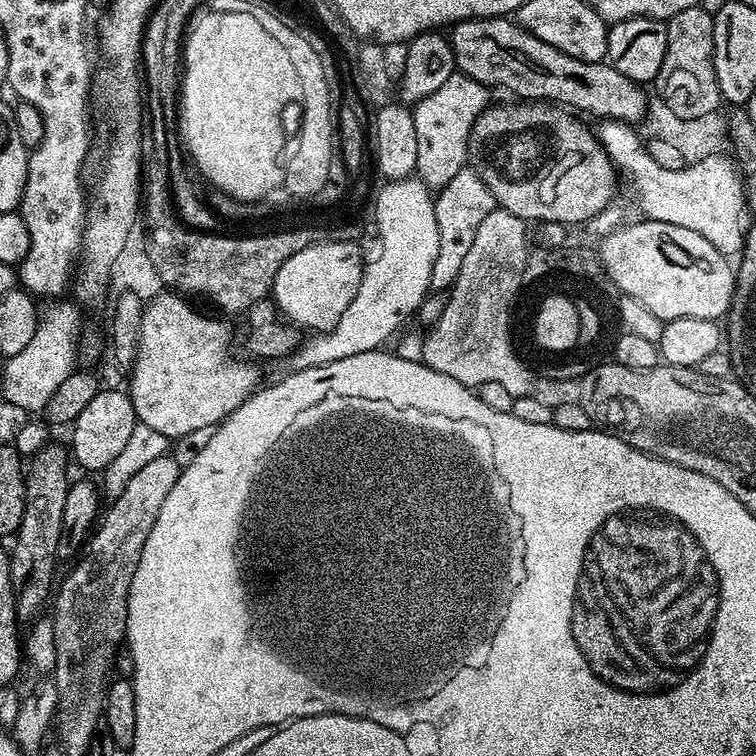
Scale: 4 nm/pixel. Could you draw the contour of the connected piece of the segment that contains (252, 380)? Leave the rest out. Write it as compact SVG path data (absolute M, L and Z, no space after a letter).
M168 290L145 303L140 322L140 345L130 369L130 395L137 421L159 430L166 438L188 436L203 428L215 429L235 408L242 406L261 383L255 363L236 359L233 353L233 329L228 329L220 320L211 320L195 312L187 303L191 304L183 295Z

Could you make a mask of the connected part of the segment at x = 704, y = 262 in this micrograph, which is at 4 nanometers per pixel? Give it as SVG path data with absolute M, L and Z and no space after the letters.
M640 218L637 224L625 223L611 235L599 241L598 257L610 278L617 284L623 295L638 298L650 314L658 314L665 322L674 318L706 318L719 321L732 305L732 289L734 287L734 268L729 257L723 256L702 234L694 234L694 230L686 230L682 226L667 224L661 220Z

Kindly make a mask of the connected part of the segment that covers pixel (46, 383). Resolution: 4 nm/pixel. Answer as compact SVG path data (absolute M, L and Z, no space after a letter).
M56 302L53 308L44 310L38 321L38 328L35 330L35 336L28 346L22 349L22 352L12 356L16 360L16 376L24 376L24 412L40 412L43 411L46 402L54 392L52 388L58 390L56 384L62 384L66 380L64 372L70 374L72 371L68 369L68 364L76 364L78 360L78 344L76 348L76 338L80 332L82 324L82 314L75 308L77 305L60 304L64 302Z

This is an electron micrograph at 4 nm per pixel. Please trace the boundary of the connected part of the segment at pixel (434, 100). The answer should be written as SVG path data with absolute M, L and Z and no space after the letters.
M457 70L438 90L415 103L412 117L418 141L416 172L433 190L444 188L469 163L473 124L489 107L490 95L488 85Z

